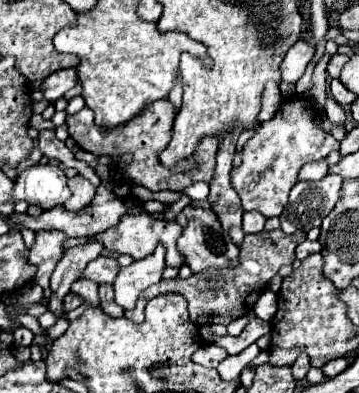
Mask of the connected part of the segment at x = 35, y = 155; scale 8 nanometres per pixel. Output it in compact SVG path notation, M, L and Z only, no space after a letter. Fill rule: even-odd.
M37 136L33 140L34 147L33 147L33 150L31 151L29 157L19 164L19 166L17 168L18 174L20 174L22 171L27 169L28 167L37 165L40 162L41 158L43 157L43 154L40 152L40 150L38 148L38 139L39 139L39 136Z

